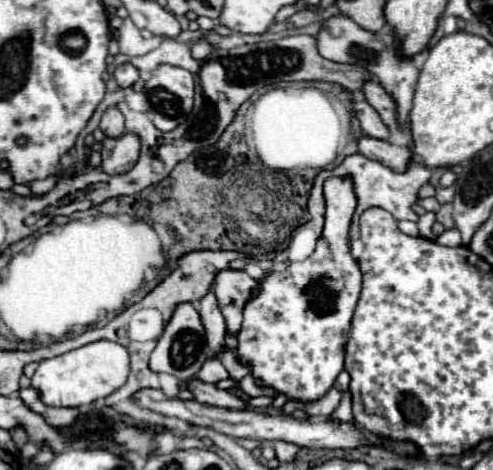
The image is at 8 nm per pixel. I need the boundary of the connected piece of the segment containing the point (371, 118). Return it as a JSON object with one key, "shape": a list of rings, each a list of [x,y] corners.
{"shape":[[[355,102],[355,110],[357,110],[357,118],[361,122],[361,128],[367,136],[379,138],[379,140],[389,140],[389,128],[383,124],[383,120],[379,118],[379,114],[375,112],[375,108],[371,104]]]}

